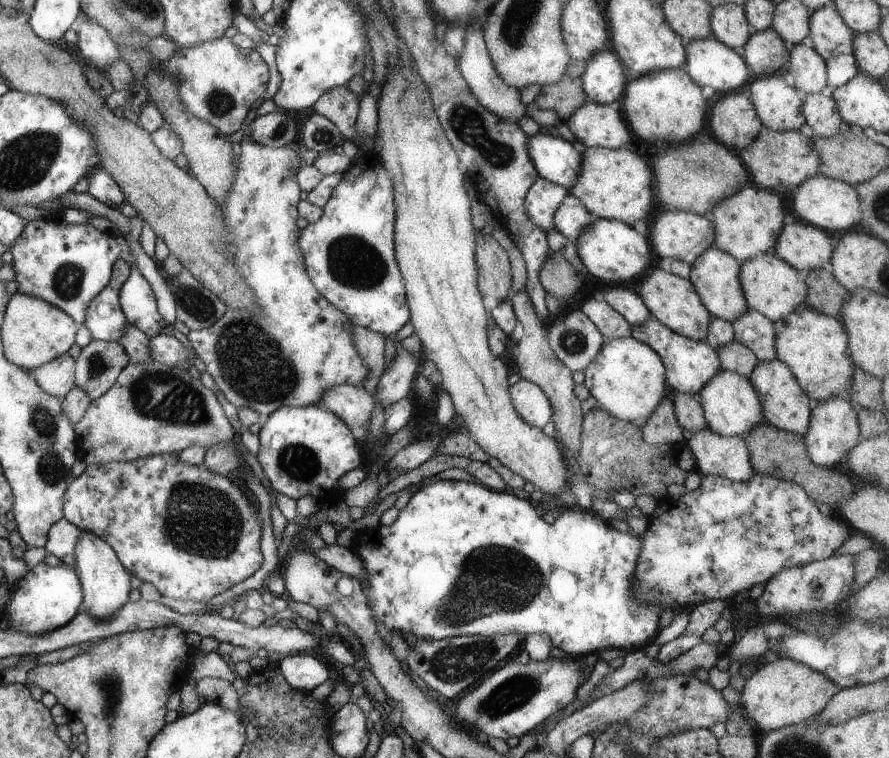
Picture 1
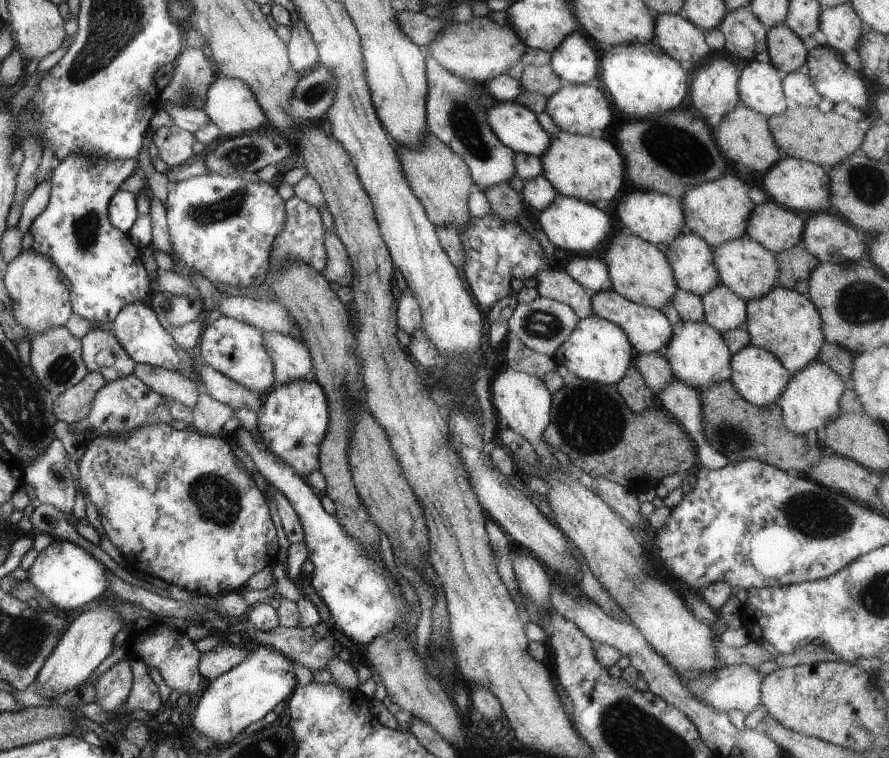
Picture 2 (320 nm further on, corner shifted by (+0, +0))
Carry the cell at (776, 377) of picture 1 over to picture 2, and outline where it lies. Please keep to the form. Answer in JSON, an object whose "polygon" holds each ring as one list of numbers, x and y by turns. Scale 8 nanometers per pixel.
{"polygon":[[752,344,741,348,731,356,731,381,738,394,749,403,756,406,771,405,779,398,786,385,790,382,792,374,769,350]]}

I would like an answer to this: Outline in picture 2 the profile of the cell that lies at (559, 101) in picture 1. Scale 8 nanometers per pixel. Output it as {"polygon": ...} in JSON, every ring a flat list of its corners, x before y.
{"polygon":[[549,64,525,66,519,81,528,92,540,92,546,97,551,97,567,84,565,80,554,74]]}

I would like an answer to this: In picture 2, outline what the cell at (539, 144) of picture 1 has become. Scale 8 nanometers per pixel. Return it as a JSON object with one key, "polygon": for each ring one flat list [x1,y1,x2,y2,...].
{"polygon":[[496,101,487,112,487,123,500,142,515,153,543,155,549,147,551,136,540,126,537,115,518,101]]}

